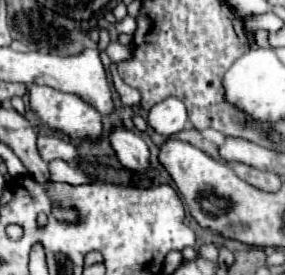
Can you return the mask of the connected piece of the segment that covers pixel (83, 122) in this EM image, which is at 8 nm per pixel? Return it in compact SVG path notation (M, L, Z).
M31 85L29 105L45 125L63 131L71 139L97 137L101 133L101 113L75 93Z

